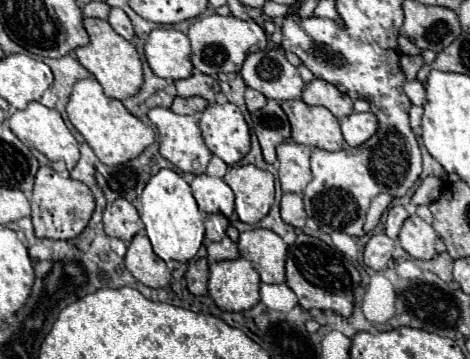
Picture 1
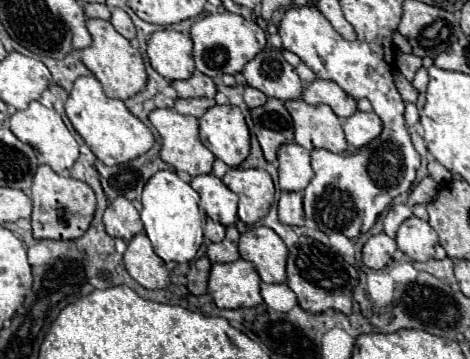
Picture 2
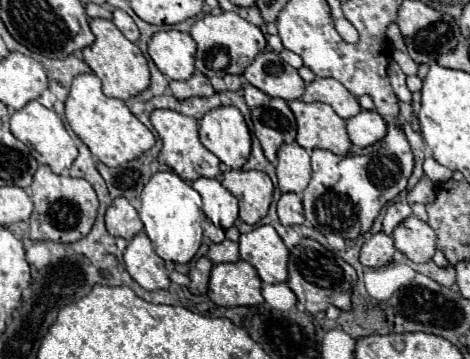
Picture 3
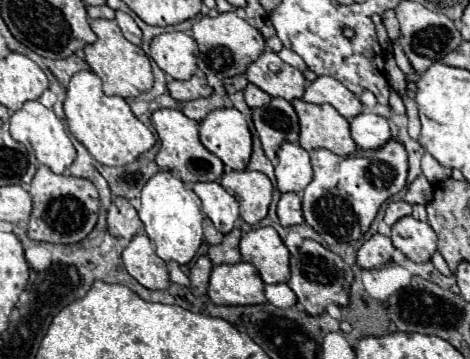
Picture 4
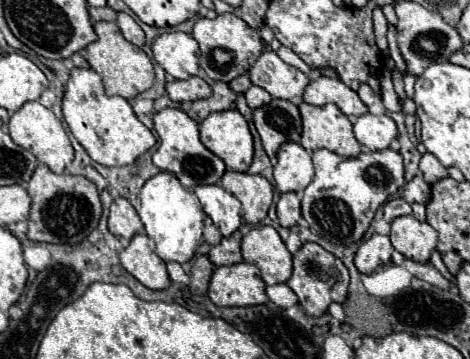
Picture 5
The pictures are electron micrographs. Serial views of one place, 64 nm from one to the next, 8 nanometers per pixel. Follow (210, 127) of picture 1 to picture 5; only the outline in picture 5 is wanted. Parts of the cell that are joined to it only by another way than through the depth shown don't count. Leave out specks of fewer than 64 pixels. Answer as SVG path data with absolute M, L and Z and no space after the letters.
M238 110L212 112L200 124L200 140L210 152L222 158L230 170L246 172L252 164L252 134L248 122Z

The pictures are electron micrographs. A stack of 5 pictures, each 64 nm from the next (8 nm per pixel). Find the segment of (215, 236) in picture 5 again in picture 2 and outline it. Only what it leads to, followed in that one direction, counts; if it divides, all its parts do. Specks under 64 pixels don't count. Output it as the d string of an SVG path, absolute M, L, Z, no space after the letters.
M206 218L206 222L204 222L204 236L210 242L222 242L224 240L224 232L226 232L226 228L222 224Z

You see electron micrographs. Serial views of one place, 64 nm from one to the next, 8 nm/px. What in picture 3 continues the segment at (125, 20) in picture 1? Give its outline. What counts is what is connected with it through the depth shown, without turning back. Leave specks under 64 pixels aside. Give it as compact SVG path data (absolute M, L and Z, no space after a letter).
M114 10L114 18L112 18L112 22L118 26L118 30L130 40L130 42L138 42L138 38L140 38L140 30L138 30L138 26L134 24L134 20L124 12L124 10Z

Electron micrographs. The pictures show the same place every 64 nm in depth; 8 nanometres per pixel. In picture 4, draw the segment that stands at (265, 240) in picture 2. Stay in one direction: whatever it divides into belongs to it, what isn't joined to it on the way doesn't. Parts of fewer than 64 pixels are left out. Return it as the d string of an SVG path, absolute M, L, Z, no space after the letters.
M260 226L246 232L240 240L242 260L258 268L266 284L286 282L290 276L290 252L272 226Z

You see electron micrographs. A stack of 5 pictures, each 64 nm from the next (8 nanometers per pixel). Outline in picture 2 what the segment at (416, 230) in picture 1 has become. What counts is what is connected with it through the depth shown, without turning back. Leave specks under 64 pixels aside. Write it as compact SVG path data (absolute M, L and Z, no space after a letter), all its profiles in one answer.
M410 216L400 224L396 232L396 244L398 248L414 262L426 262L434 258L434 246L438 242L436 232L430 228L428 222Z

